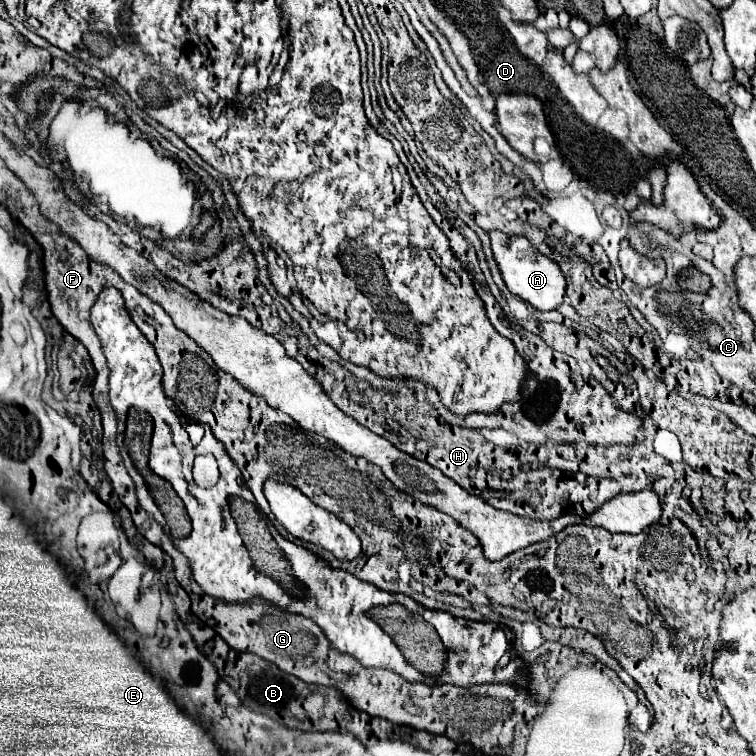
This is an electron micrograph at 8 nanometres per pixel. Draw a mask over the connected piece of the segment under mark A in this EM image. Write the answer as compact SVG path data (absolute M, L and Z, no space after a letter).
M498 230L488 232L488 236L494 260L500 268L506 288L514 296L530 302L536 310L556 310L564 300L564 288L566 288L566 280L556 262L540 254L524 236L506 236L504 232Z

